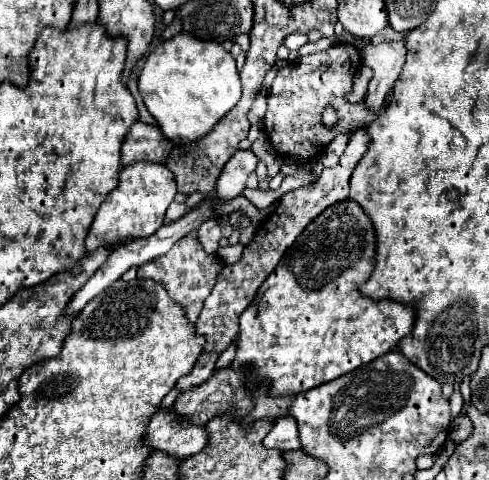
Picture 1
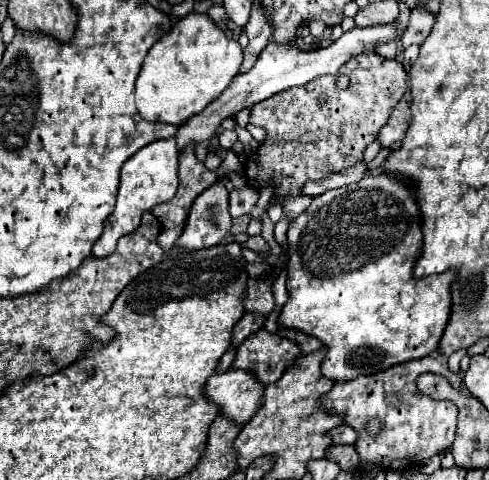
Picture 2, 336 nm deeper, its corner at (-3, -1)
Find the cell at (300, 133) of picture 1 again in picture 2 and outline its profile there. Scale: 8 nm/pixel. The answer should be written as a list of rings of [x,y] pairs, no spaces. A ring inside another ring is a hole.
[[[365,51],[365,53],[351,57],[341,67],[341,73],[349,75],[349,79],[351,79],[351,85],[345,91],[335,89],[335,77],[333,75],[321,75],[321,77],[313,79],[311,83],[301,85],[301,87],[285,89],[285,91],[269,97],[269,99],[253,105],[253,109],[251,109],[249,123],[267,129],[267,139],[257,149],[257,152],[255,151],[248,156],[244,173],[251,174],[247,177],[253,181],[253,187],[263,189],[265,185],[273,185],[273,195],[285,197],[283,209],[291,221],[301,211],[305,211],[305,207],[311,203],[311,197],[301,195],[299,189],[309,179],[311,181],[323,179],[329,173],[347,169],[347,167],[363,161],[365,147],[377,139],[379,129],[387,123],[393,107],[399,103],[399,99],[403,97],[403,93],[407,89],[407,73],[405,73],[403,65],[395,59],[383,59],[371,51]],[[321,97],[325,99],[323,105],[319,105]]]

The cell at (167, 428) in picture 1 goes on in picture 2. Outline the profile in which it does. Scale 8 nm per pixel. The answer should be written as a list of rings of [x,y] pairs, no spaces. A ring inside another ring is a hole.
[[[231,371],[211,375],[203,393],[219,407],[219,415],[227,417],[235,425],[243,425],[259,409],[263,385],[257,383],[255,377],[249,377],[249,373]]]

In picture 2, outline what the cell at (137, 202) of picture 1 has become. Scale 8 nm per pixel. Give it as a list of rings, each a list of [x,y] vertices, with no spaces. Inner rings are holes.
[[[161,139],[161,141],[153,141],[151,145],[139,149],[131,159],[125,161],[123,169],[121,169],[121,185],[119,185],[119,195],[117,195],[117,205],[115,211],[105,219],[105,229],[103,235],[95,241],[93,245],[93,255],[95,257],[107,257],[115,251],[117,241],[123,235],[129,235],[131,231],[135,231],[141,223],[141,215],[145,211],[151,211],[153,207],[171,201],[177,193],[179,187],[179,179],[177,179],[177,145],[175,139]]]

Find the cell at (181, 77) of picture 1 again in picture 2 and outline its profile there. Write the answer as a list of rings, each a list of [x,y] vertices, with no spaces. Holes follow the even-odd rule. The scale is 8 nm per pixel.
[[[189,13],[147,53],[135,83],[135,101],[143,119],[181,125],[215,101],[239,73],[243,49],[201,13]]]

